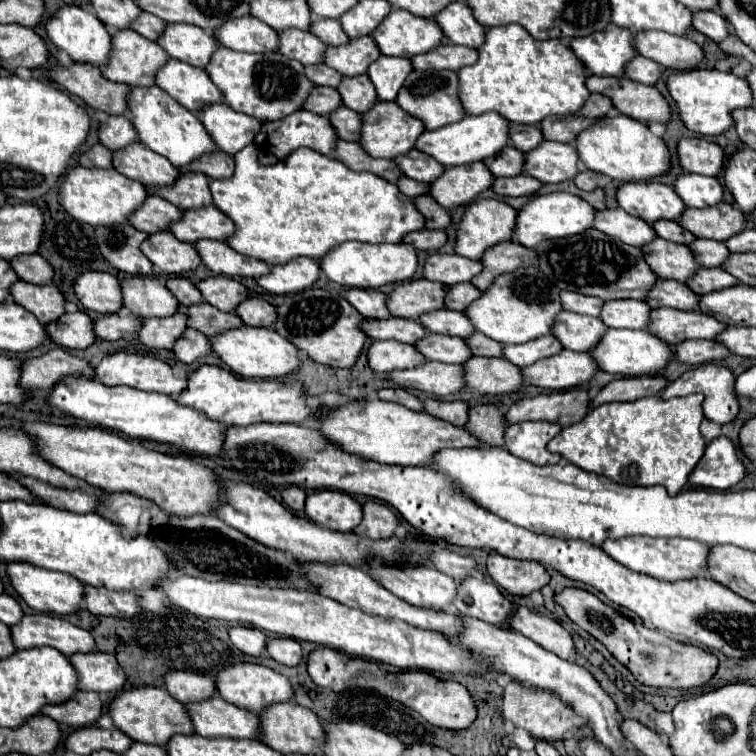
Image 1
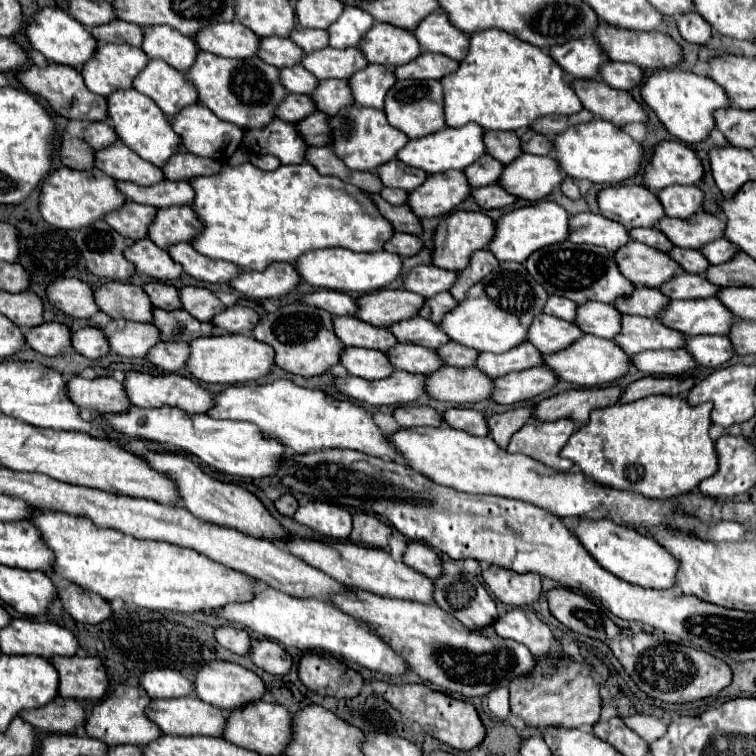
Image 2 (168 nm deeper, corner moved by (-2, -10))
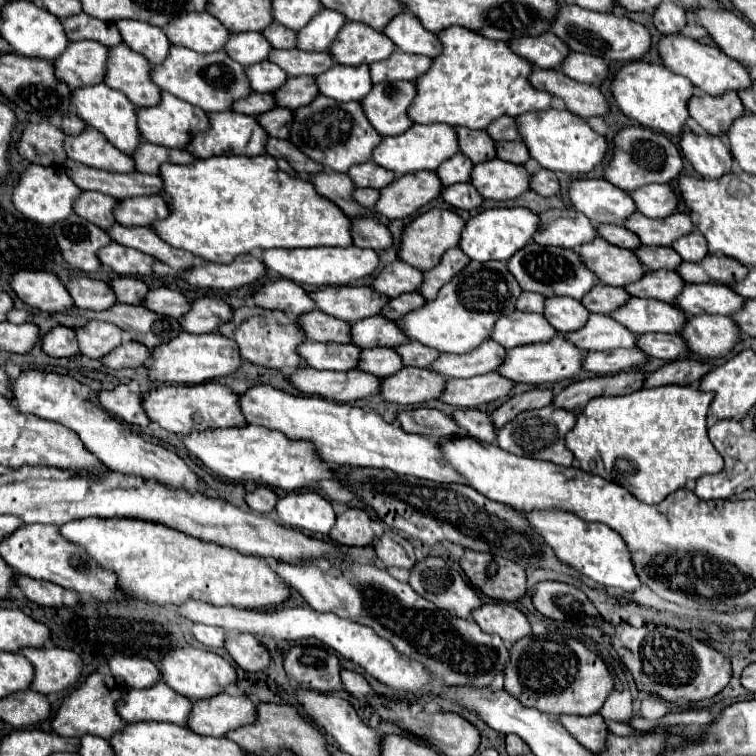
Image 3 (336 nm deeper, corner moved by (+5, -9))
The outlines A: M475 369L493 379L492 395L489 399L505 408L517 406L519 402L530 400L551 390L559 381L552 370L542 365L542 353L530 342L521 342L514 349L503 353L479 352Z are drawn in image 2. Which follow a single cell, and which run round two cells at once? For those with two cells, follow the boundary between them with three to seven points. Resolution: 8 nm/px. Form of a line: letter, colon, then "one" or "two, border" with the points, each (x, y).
A: two, border (541, 365), (513, 370), (493, 379)

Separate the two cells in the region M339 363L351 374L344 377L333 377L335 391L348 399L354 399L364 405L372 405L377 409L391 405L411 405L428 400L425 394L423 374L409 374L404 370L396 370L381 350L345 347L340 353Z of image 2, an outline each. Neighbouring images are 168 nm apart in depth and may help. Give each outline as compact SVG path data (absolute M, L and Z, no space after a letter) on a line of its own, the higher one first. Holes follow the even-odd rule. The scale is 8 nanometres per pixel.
M345 347L339 363L352 375L366 380L388 378L394 373L392 364L381 350Z
M394 369L388 378L366 380L356 376L333 377L335 391L348 399L354 399L364 405L377 409L391 405L411 405L428 400L424 387L425 375L409 374Z

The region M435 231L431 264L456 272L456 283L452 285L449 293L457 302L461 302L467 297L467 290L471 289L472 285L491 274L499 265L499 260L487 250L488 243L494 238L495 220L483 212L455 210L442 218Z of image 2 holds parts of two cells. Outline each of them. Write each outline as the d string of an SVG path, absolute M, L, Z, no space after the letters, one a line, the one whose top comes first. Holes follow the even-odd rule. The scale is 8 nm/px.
M455 210L442 218L435 231L431 264L443 270L462 271L468 265L473 252L487 249L488 243L494 238L495 220L483 212Z
M480 249L473 252L468 265L462 271L456 271L456 283L452 285L449 293L457 302L467 297L467 290L472 285L480 282L484 276L491 274L499 265L499 260L493 257L487 249Z

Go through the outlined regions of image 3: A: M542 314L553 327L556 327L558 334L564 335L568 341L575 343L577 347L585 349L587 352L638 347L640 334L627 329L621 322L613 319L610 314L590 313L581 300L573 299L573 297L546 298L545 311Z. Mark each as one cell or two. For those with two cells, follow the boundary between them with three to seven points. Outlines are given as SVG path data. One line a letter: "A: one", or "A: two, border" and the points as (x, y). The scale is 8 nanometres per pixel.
A: two, border (591, 313), (583, 328), (563, 334)

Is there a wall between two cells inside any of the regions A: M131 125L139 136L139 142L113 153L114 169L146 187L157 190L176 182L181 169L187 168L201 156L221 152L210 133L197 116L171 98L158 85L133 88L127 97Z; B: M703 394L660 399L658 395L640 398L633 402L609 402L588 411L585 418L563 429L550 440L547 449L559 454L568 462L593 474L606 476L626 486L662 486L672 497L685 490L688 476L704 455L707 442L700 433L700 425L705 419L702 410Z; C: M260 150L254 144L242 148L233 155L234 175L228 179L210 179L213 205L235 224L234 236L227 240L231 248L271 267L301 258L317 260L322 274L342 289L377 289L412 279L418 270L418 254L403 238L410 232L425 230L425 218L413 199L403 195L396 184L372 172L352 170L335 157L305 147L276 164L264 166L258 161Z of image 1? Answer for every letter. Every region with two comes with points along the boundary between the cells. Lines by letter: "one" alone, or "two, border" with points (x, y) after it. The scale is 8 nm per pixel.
A: two, border (138, 142), (141, 142), (156, 154), (163, 155), (180, 169)
B: one
C: two, border (402, 241), (377, 243), (356, 240), (343, 241), (333, 247), (319, 261)

